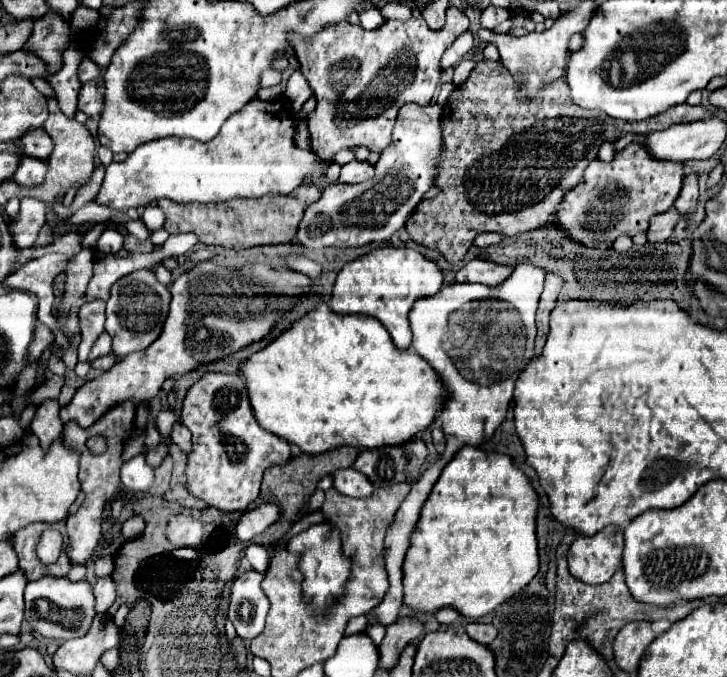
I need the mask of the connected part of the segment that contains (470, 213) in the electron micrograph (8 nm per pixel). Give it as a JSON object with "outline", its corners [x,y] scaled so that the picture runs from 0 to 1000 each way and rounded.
{"outline":[[[662,89],[648,103],[640,124],[629,127],[615,154],[609,157],[607,195],[612,207],[612,222],[607,225],[607,239],[601,242],[598,275],[607,281],[598,292],[582,295],[571,313],[563,319],[557,340],[571,360],[601,369],[612,384],[629,390],[642,375],[651,352],[662,343],[684,343],[689,349],[711,349],[736,337],[750,334],[777,284],[791,278],[799,266],[805,245],[821,233],[824,213],[846,210],[860,198],[895,198],[901,192],[915,192],[926,183],[964,177],[972,162],[967,157],[926,157],[887,180],[849,180],[827,162],[802,162],[783,151],[777,118],[758,121],[744,130],[739,145],[717,148],[711,133],[711,118],[695,103],[689,92]]]}

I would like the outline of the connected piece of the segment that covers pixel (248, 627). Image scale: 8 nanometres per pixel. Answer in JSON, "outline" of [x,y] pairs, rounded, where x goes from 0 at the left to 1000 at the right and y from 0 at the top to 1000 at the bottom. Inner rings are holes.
{"outline":[[[343,842],[337,848],[329,848],[318,869],[312,913],[320,919],[326,939],[334,945],[356,939],[365,928],[370,886],[359,869],[359,857],[362,848]]]}

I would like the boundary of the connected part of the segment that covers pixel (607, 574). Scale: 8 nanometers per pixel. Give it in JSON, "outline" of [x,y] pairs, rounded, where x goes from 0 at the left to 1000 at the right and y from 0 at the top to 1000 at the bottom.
{"outline":[[[832,777],[813,792],[796,792],[783,809],[783,845],[805,863],[835,860],[851,839],[857,818],[857,780]]]}

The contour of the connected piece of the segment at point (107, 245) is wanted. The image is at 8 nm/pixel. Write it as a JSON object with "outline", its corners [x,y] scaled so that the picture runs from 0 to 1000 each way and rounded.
{"outline":[[[147,337],[139,346],[139,352],[136,352],[133,372],[139,372],[139,375],[158,375],[164,366],[169,366],[169,357],[172,357],[172,352],[169,352],[166,343]]]}

